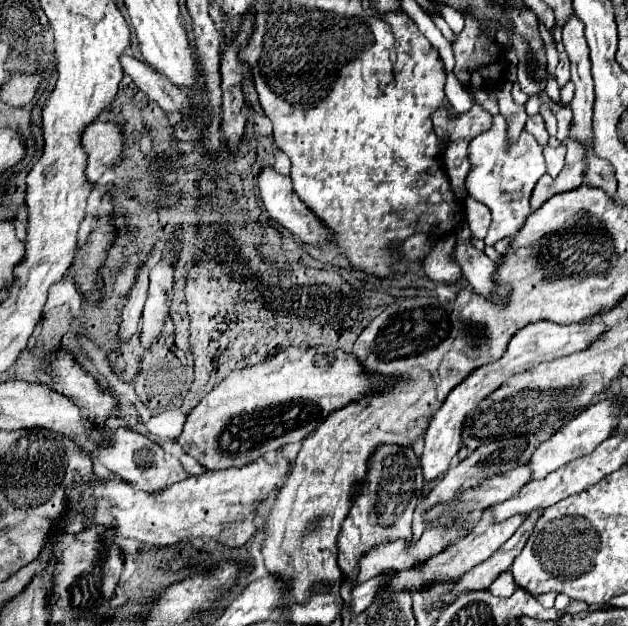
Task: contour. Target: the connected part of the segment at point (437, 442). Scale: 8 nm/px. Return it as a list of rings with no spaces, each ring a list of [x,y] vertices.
[[[538,322],[538,324],[528,324],[526,328],[518,330],[510,338],[510,344],[508,344],[506,352],[502,354],[502,358],[498,358],[494,364],[476,368],[472,372],[472,376],[466,376],[466,380],[462,380],[462,384],[458,384],[448,394],[442,408],[434,414],[434,418],[426,430],[426,436],[424,436],[426,446],[424,446],[424,454],[420,460],[420,466],[424,470],[424,480],[440,478],[450,468],[452,456],[460,450],[462,424],[466,420],[466,414],[472,412],[486,396],[490,396],[490,392],[494,392],[494,388],[500,388],[512,374],[518,374],[526,368],[534,368],[536,364],[550,362],[554,358],[574,354],[574,352],[586,348],[590,344],[590,340],[596,340],[602,334],[602,330],[604,330],[604,326],[596,324],[596,322],[592,322],[592,324],[578,322],[578,324],[566,324],[566,326],[554,324],[554,322]]]

